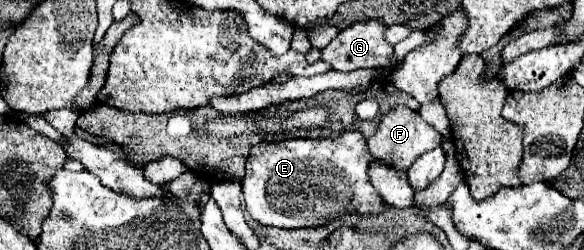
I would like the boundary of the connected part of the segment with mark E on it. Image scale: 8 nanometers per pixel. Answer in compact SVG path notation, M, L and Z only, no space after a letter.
M342 132L336 138L294 138L274 144L258 144L252 148L242 184L246 210L260 224L274 228L316 228L336 220L336 216L342 218L354 212L362 216L380 214L384 212L386 202L370 184L368 168L372 162L376 162L376 158L370 154L362 132Z

